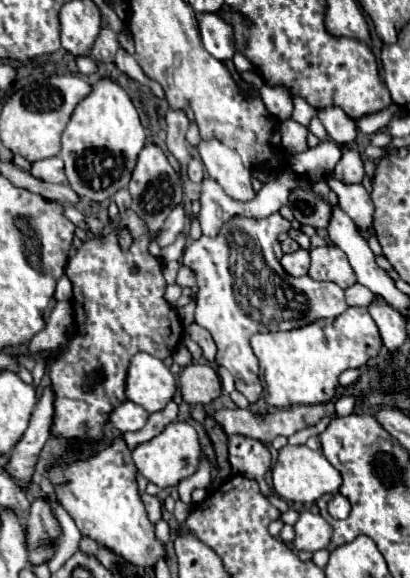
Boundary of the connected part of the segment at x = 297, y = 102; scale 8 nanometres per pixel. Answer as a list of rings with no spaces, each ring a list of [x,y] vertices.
[[[294,94],[292,98],[294,98],[294,114],[292,114],[292,120],[308,126],[310,118],[316,114],[316,108],[310,106],[310,104],[308,104],[302,96],[298,96],[298,94]]]

